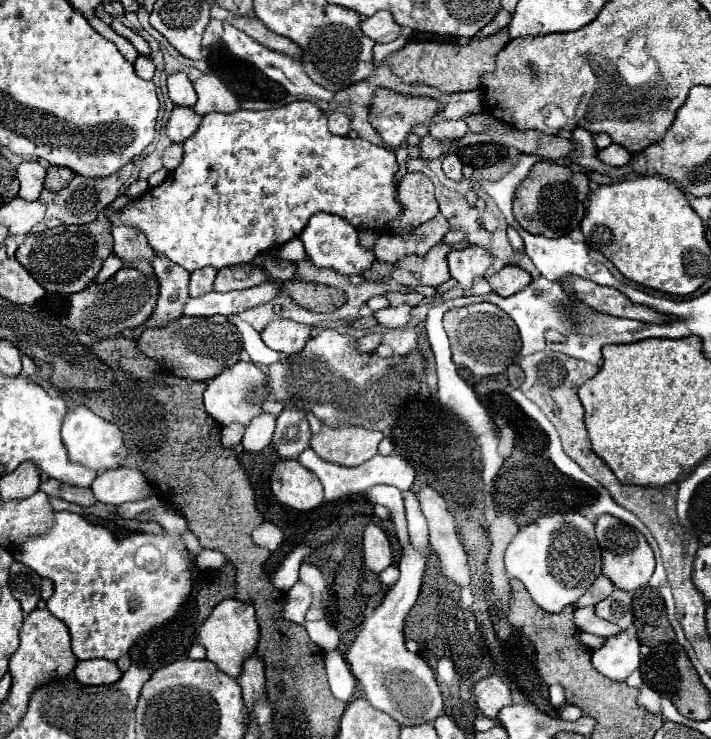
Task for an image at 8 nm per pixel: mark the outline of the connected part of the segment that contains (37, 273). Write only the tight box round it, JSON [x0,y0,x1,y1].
[16,212,112,294]

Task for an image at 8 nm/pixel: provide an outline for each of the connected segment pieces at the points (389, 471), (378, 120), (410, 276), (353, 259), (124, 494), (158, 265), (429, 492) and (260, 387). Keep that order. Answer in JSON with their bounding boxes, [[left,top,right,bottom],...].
[[298,448,414,500],[368,88,440,148],[392,242,450,286],[300,214,376,276],[90,468,154,506],[146,256,190,328],[416,486,470,586],[204,362,268,426]]

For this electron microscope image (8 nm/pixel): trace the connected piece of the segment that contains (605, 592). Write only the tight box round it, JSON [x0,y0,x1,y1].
[576,576,614,608]

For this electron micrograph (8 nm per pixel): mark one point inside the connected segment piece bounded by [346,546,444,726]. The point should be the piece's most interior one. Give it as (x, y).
(400, 683)

